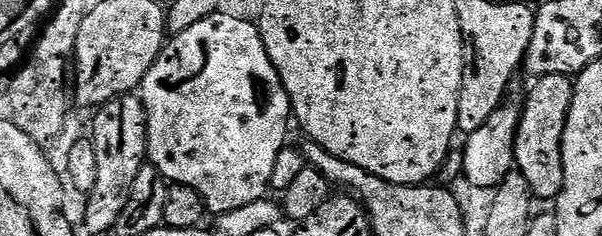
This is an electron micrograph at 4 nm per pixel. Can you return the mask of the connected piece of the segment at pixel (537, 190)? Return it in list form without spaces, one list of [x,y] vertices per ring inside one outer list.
[[[547,74],[544,78],[535,79],[532,91],[528,94],[528,100],[522,104],[520,124],[516,133],[516,165],[515,169],[522,176],[526,176],[526,182],[530,184],[533,199],[548,198],[555,200],[562,192],[564,183],[564,164],[562,162],[562,140],[566,120],[570,112],[572,97],[575,94],[573,79],[567,74]]]

